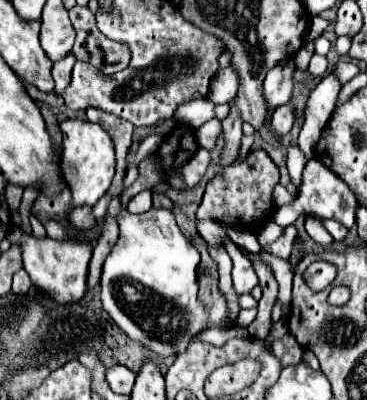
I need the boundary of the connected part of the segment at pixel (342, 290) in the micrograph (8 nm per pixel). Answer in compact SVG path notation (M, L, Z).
M339 286L333 288L328 296L328 300L330 303L338 306L342 306L349 299L349 290L344 286Z

